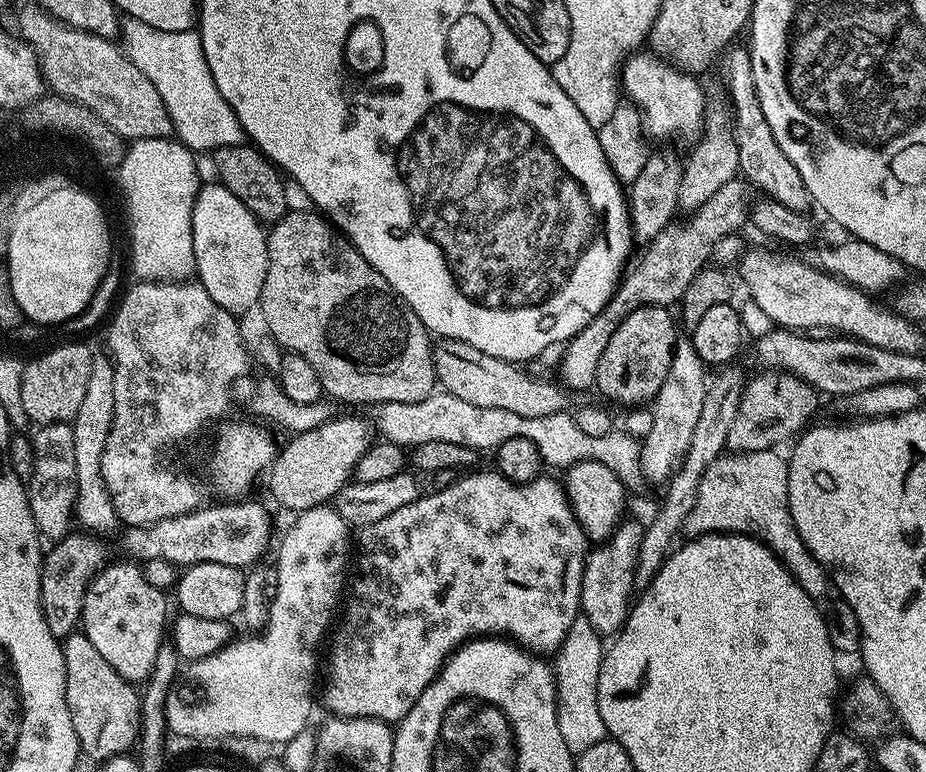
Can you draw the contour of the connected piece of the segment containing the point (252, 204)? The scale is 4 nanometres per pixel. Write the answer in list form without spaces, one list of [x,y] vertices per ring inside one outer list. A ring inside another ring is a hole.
[[[224,142],[211,153],[210,157],[216,163],[216,172],[220,175],[217,177],[222,183],[240,199],[245,208],[251,210],[252,215],[261,225],[271,226],[278,223],[290,210],[289,189],[284,188],[285,177],[281,169],[273,164],[259,148],[251,143],[248,144]]]

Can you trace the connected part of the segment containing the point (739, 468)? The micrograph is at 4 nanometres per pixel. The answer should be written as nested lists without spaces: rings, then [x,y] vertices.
[[[779,451],[749,452],[747,454],[724,454],[715,459],[698,476],[696,485],[696,501],[691,513],[683,520],[683,531],[689,537],[710,536],[713,534],[735,534],[749,536],[759,540],[769,551],[775,553],[780,563],[787,568],[793,580],[797,580],[813,598],[821,598],[830,592],[828,571],[810,554],[810,550],[802,542],[788,505],[788,460],[779,456]]]

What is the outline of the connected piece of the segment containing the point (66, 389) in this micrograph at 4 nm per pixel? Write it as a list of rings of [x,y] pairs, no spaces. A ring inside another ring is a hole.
[[[66,342],[61,352],[52,355],[44,352],[37,356],[36,361],[28,367],[28,377],[22,380],[22,404],[29,421],[33,425],[43,426],[45,424],[67,424],[78,414],[78,406],[82,406],[82,397],[86,395],[86,382],[90,379],[90,366],[94,352],[84,344],[72,344]]]

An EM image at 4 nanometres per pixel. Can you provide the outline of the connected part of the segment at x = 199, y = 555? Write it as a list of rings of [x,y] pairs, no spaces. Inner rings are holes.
[[[252,498],[243,502],[220,503],[224,504],[216,504],[213,508],[200,506],[183,516],[166,518],[164,528],[152,532],[152,540],[148,540],[144,548],[148,548],[148,552],[160,552],[160,548],[164,548],[162,558],[177,566],[218,562],[244,570],[255,565],[255,560],[267,550],[272,540],[272,520],[267,510],[255,504]]]

